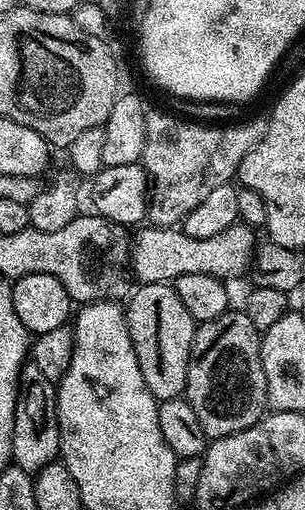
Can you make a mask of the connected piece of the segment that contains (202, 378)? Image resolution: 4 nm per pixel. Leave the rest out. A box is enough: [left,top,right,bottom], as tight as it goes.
[185,309,269,440]

